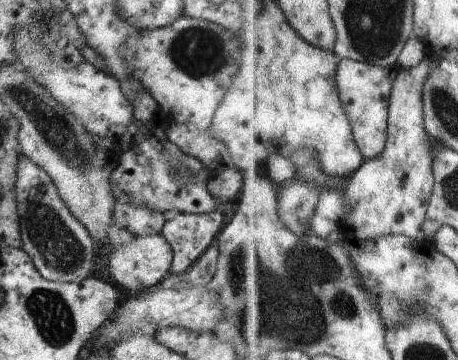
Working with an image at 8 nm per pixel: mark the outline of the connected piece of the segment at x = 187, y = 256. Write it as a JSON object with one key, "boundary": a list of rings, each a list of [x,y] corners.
{"boundary":[[[217,207],[213,212],[196,214],[196,213],[179,213],[172,221],[167,221],[162,228],[161,235],[163,238],[172,246],[173,258],[172,266],[170,267],[169,273],[175,274],[184,273],[192,264],[200,257],[202,252],[215,240],[217,234],[223,228],[225,222],[228,219],[228,211]]]}

